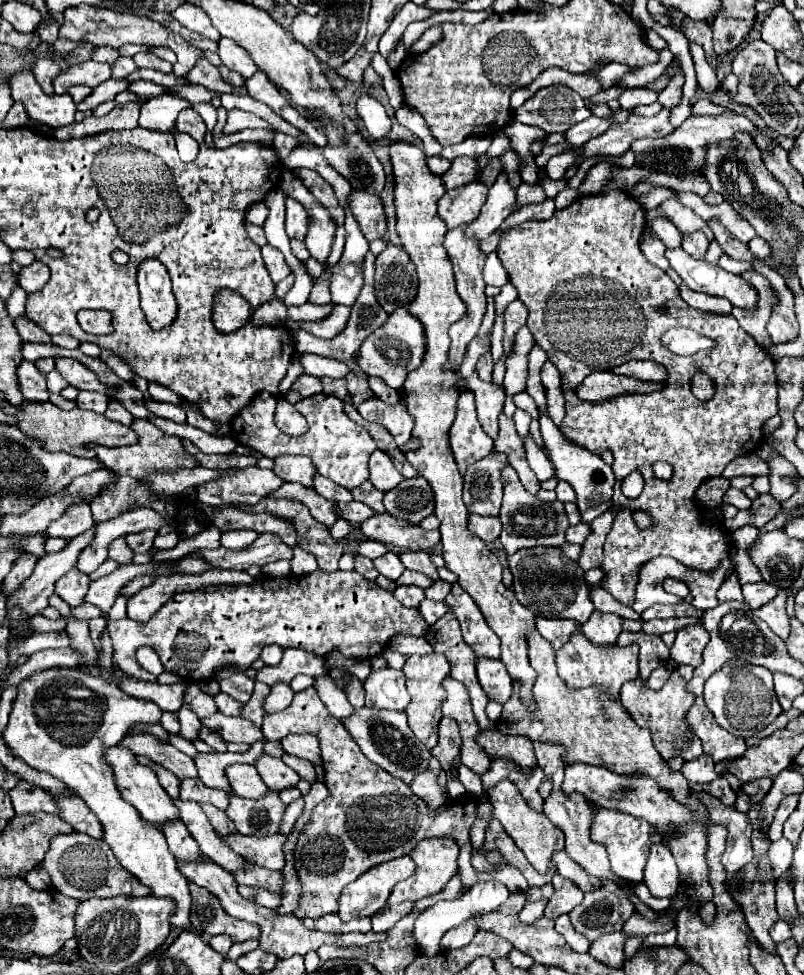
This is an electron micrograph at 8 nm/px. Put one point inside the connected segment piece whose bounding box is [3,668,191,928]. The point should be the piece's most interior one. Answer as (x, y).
(61, 722)

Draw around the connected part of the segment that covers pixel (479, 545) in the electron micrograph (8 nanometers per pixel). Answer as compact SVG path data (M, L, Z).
M395 140L389 146L389 158L393 164L395 176L395 210L397 210L397 234L401 238L403 248L409 252L411 262L417 266L419 274L419 292L417 298L409 304L409 312L417 316L425 324L427 336L427 352L423 364L413 370L405 382L405 402L409 414L415 418L413 436L421 440L421 448L415 452L407 452L409 464L431 484L435 492L435 516L441 520L441 544L445 566L459 576L459 586L475 600L479 610L483 612L489 628L501 640L501 662L505 664L509 676L521 684L519 696L531 712L537 710L533 700L533 680L535 670L527 658L527 634L535 628L535 616L515 598L515 594L505 588L501 582L501 570L497 556L485 548L483 540L469 534L467 518L469 512L461 500L463 478L457 470L449 448L449 428L455 416L455 404L459 392L455 390L457 372L445 370L445 362L449 358L449 326L461 320L467 314L465 302L457 296L453 266L443 248L443 240L447 234L445 222L437 214L437 200L445 194L445 184L441 176L435 176L427 166L427 156L421 148L407 144L403 140Z

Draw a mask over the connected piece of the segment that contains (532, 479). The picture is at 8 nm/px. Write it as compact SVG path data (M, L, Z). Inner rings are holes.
M505 414L499 416L499 438L495 440L495 450L507 454L509 464L515 468L515 472L519 474L523 486L527 492L537 494L539 490L539 480L537 476L531 472L527 458L525 458L525 448L523 448L523 440L519 438L515 424L511 418L507 418Z

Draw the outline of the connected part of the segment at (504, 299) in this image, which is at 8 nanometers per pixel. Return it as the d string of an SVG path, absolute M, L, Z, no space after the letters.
M511 282L505 284L505 286L501 288L501 292L495 296L495 308L497 308L497 314L501 314L503 308L505 308L505 304L513 302L515 298L517 298L517 290L511 286Z

